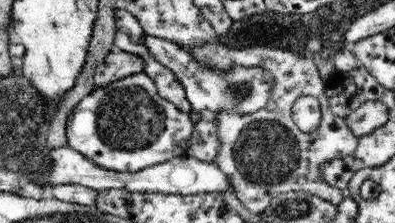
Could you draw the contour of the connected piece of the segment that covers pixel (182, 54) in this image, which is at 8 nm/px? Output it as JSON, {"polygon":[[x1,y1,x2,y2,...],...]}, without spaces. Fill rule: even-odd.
{"polygon":[[144,34,140,42,144,47,148,47,148,54,152,55,156,62,174,72,178,81,184,86,186,97,194,111,207,110,218,114,234,109,240,114,256,113,265,108,269,102,274,84,273,76,262,67,236,66,228,71,208,70,204,63,196,62,188,51,169,40]]}

